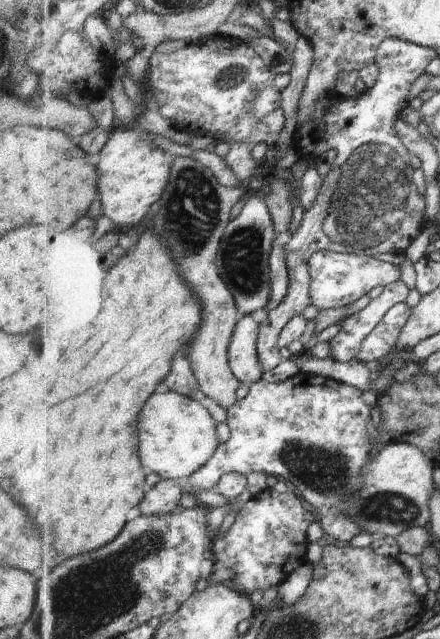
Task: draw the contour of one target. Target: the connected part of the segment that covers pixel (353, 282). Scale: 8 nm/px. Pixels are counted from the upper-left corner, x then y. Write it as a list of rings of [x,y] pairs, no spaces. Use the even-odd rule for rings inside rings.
[[[318,251],[309,261],[311,273],[312,305],[318,310],[348,306],[366,294],[370,294],[376,286],[391,285],[400,280],[400,266],[388,261],[381,261],[372,255],[337,253],[334,251]]]

